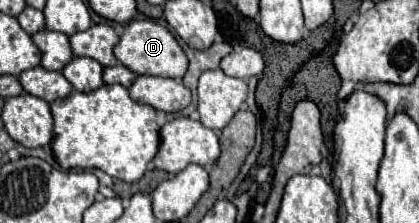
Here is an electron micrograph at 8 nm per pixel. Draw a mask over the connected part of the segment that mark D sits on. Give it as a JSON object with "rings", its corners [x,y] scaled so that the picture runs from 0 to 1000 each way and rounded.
{"rings":[[[365,85],[313,90],[298,117],[298,143],[289,161],[289,179],[279,188],[279,206],[270,215],[274,260],[303,296],[308,314],[317,314],[322,332],[351,332],[351,341],[399,341],[399,350],[437,350],[451,296],[451,269],[437,233],[437,215],[427,206],[427,188],[418,179],[418,161],[384,108]]]}

